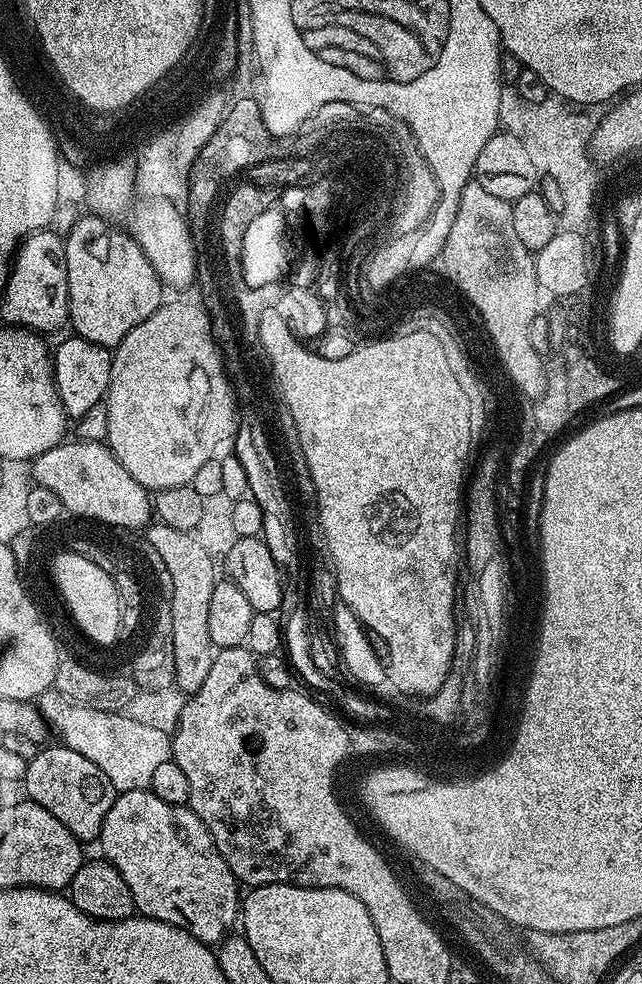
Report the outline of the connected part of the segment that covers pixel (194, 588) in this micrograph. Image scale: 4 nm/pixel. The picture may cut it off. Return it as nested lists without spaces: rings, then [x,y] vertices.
[[[153,522],[148,525],[146,535],[146,543],[158,552],[165,563],[167,575],[173,579],[170,613],[173,622],[175,687],[185,694],[191,694],[202,686],[202,682],[206,682],[214,655],[210,642],[210,598],[218,579],[216,560],[203,539],[195,540],[197,537],[193,533],[174,530],[174,526]]]

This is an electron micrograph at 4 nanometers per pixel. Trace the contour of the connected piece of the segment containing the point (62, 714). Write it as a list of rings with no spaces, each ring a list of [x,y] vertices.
[[[55,690],[43,692],[38,698],[38,707],[49,729],[60,735],[59,743],[70,750],[78,750],[82,758],[90,758],[90,762],[110,778],[110,786],[114,786],[117,793],[151,789],[157,766],[172,759],[171,735],[135,715],[90,710],[73,704],[70,698]]]

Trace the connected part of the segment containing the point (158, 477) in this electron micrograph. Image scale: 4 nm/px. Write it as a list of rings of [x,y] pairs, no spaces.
[[[164,302],[146,322],[138,322],[112,352],[106,405],[109,416],[106,443],[134,482],[152,494],[183,484],[191,485],[198,469],[213,459],[221,451],[219,448],[235,437],[237,430],[236,397],[207,312],[198,310],[194,302]]]

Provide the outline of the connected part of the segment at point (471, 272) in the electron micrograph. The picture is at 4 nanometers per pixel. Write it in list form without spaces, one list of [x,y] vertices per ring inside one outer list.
[[[470,183],[462,190],[462,198],[458,198],[458,214],[454,218],[454,227],[446,238],[446,246],[442,246],[442,254],[438,268],[445,272],[449,285],[455,286],[459,293],[477,308],[482,322],[486,326],[487,335],[500,344],[500,354],[507,364],[510,374],[516,377],[517,383],[525,388],[524,392],[540,392],[540,384],[549,378],[544,370],[545,357],[534,350],[530,343],[530,326],[541,311],[542,293],[536,277],[536,261],[533,253],[522,246],[518,234],[514,231],[514,214],[512,201],[497,198],[478,183]]]

